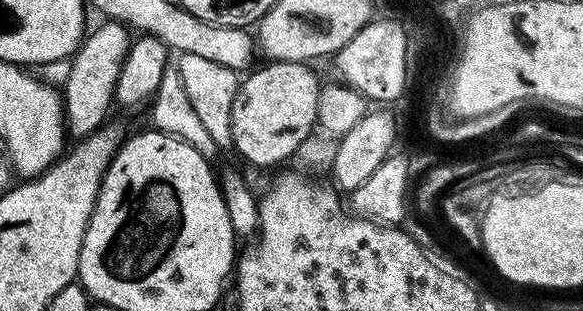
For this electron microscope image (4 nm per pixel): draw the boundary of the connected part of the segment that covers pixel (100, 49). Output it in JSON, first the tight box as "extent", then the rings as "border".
{"extent":[63,19,131,139],"border":[[[108,19],[100,22],[97,30],[90,32],[81,42],[77,52],[69,61],[70,73],[63,84],[63,100],[65,102],[65,124],[68,132],[77,139],[96,133],[106,124],[105,116],[109,108],[114,108],[116,83],[124,59],[128,55],[131,44],[131,30],[120,21]]]}

